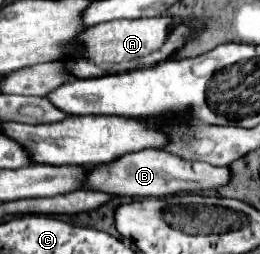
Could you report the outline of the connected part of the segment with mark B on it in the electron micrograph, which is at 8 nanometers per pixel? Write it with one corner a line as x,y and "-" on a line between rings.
138,151
128,153
108,165
98,165
88,175
88,187
96,191
106,191
114,195
130,195
130,197
168,197
178,193
206,191
218,189
230,183
230,167
214,167
202,161
180,159
168,151

